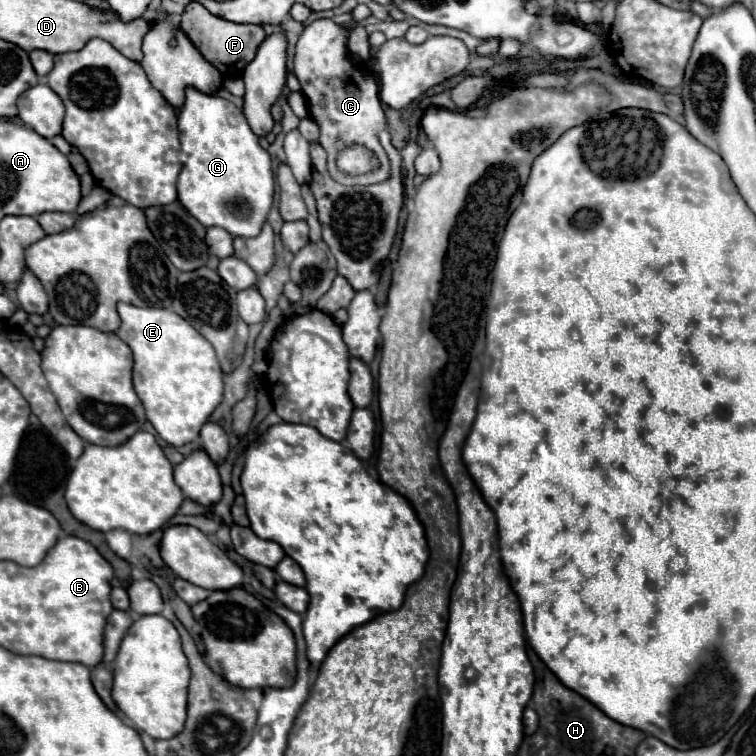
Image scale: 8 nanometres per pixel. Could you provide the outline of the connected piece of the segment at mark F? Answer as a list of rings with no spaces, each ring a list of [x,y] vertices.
[[[190,2],[186,10],[182,12],[182,30],[188,34],[192,44],[200,50],[200,54],[214,66],[218,66],[226,78],[238,78],[244,70],[244,66],[256,56],[258,46],[264,42],[266,32],[262,26],[254,24],[234,24],[222,18],[212,16],[202,4]]]

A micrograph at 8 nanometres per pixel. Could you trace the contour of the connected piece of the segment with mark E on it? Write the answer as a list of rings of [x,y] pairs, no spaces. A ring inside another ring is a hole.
[[[120,302],[118,314],[122,324],[116,334],[134,354],[134,390],[144,404],[146,418],[172,446],[196,442],[202,424],[222,400],[222,368],[214,348],[194,326],[168,308],[138,308]]]

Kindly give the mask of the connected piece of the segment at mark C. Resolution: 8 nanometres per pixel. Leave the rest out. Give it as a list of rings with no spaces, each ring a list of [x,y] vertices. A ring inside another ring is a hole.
[[[316,20],[304,28],[296,42],[296,56],[294,56],[294,74],[302,86],[304,96],[308,98],[310,114],[320,124],[320,144],[328,152],[328,170],[334,180],[342,184],[374,184],[382,182],[390,174],[388,158],[378,142],[378,132],[386,126],[382,102],[378,98],[378,84],[376,80],[362,72],[358,64],[348,58],[346,50],[348,30],[344,26],[334,24],[332,20]],[[360,142],[364,148],[380,156],[380,168],[376,172],[368,172],[362,176],[342,174],[336,158],[338,152],[346,146]]]

